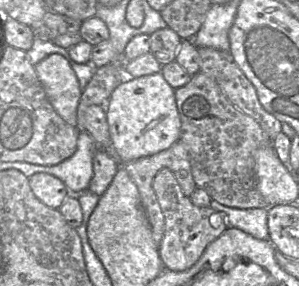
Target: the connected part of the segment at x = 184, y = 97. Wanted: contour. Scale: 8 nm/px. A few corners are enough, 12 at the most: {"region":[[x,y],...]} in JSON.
{"region":[[214,79],[175,89],[196,187],[268,208],[254,152],[271,141]]}

